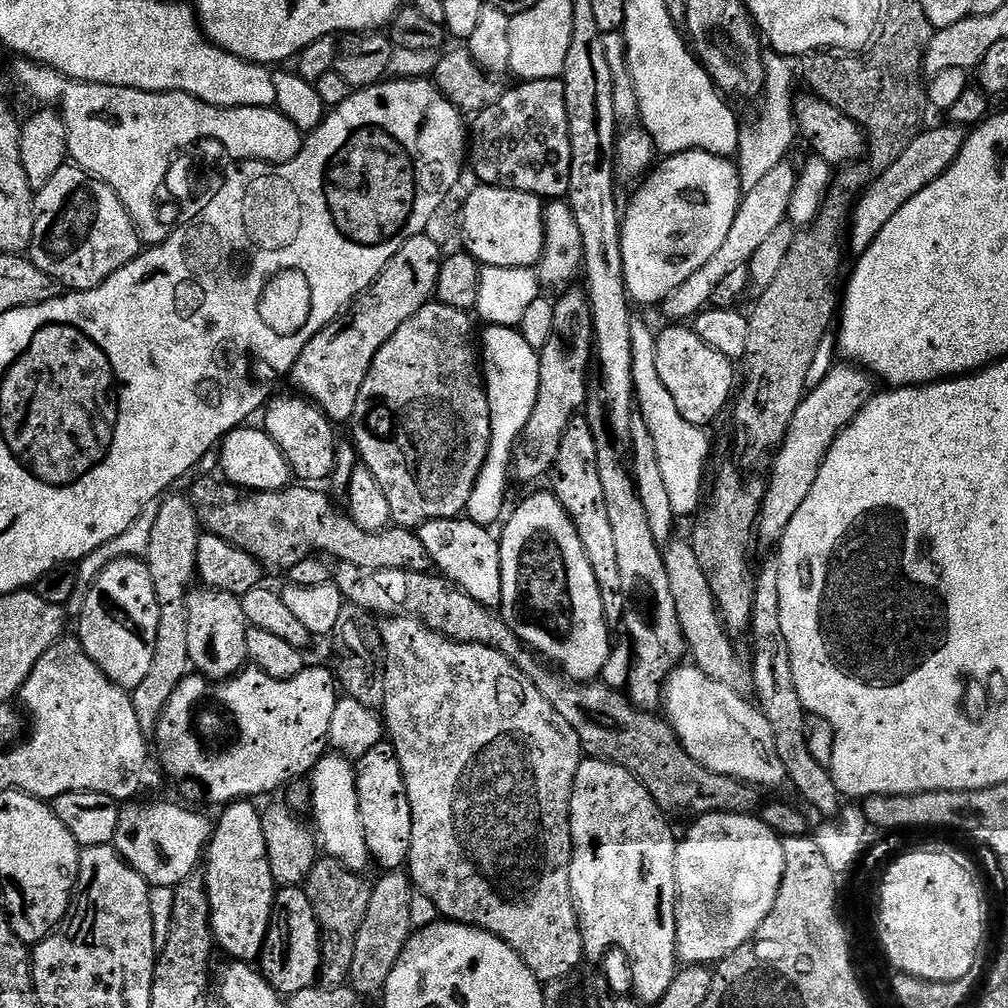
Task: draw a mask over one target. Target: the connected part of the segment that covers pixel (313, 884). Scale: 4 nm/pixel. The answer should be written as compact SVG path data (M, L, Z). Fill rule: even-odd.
M320 858L306 881L310 906L314 906L320 927L320 980L329 988L345 987L352 974L358 930L366 918L372 897L372 884L364 878L361 873L352 872L334 859Z

